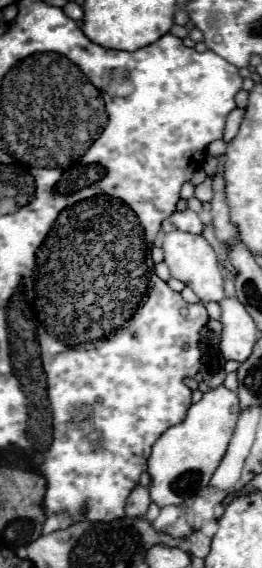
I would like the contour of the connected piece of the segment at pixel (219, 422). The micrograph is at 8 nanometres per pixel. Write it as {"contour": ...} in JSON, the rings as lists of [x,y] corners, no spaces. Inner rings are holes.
{"contour":[[[220,387],[204,393],[202,401],[194,403],[188,409],[186,419],[180,425],[174,425],[166,433],[162,433],[162,437],[152,447],[148,461],[148,473],[152,477],[148,491],[152,503],[156,503],[158,507],[186,505],[198,495],[200,489],[208,485],[232,439],[238,415],[240,407],[236,393]]]}

